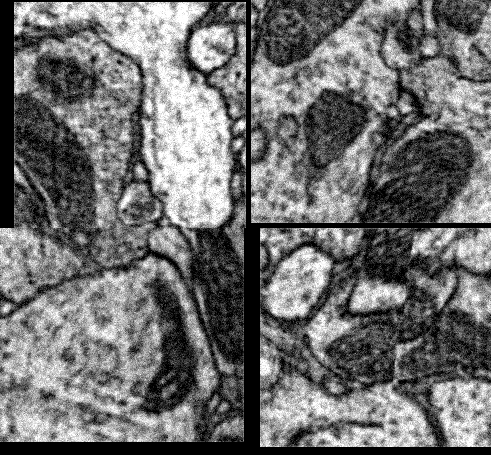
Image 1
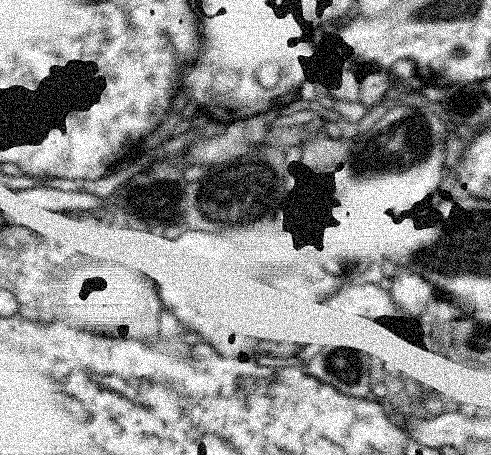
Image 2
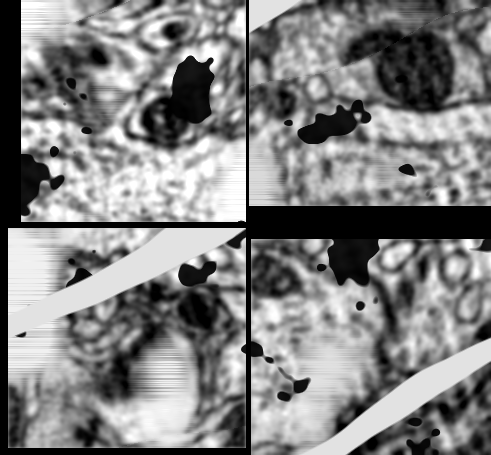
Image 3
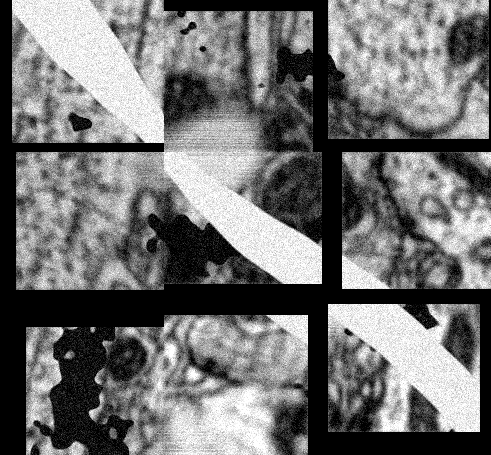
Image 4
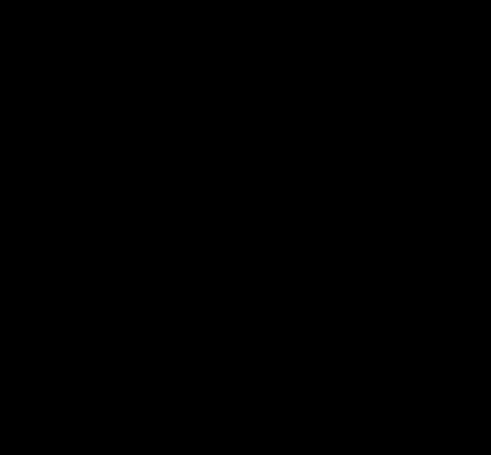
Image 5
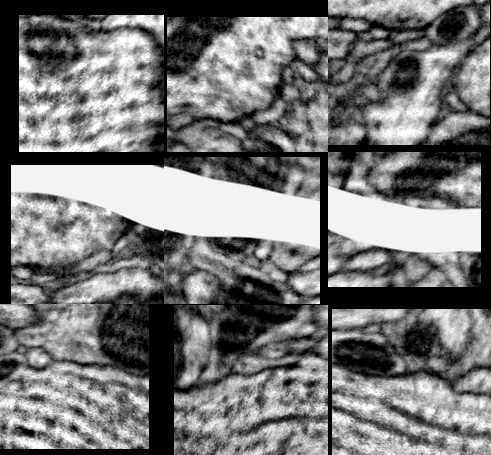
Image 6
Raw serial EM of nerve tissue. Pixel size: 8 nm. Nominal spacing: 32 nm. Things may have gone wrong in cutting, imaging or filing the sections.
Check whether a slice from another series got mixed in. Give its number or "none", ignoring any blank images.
1

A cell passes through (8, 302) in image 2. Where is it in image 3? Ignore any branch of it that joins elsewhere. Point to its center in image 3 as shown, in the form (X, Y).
(317, 89)

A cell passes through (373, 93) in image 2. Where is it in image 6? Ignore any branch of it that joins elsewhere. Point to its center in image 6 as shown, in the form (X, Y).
(328, 44)

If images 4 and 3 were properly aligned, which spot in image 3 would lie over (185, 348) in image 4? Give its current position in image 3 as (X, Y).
(141, 15)

